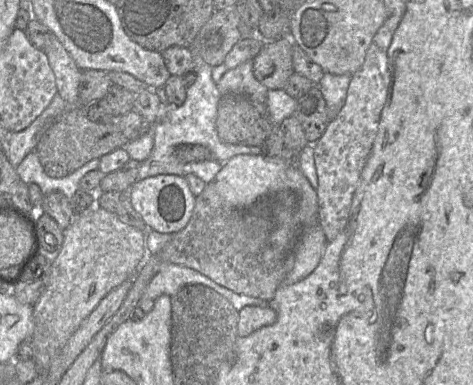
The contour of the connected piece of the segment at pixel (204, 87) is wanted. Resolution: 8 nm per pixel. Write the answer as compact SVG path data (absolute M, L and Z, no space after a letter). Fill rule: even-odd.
M198 59L196 66L198 77L193 85L187 87L185 102L180 106L167 102L163 103L159 118L153 124L154 147L149 157L141 163L137 180L143 180L159 174L175 174L184 177L188 174L194 174L208 184L215 180L216 175L221 170L223 166L221 162L227 162L240 154L263 155L262 145L229 144L219 138L216 120L218 106L223 96L217 88L217 82L229 69L225 64L212 67L208 63L199 62ZM183 143L206 146L212 152L212 158L214 159L200 162L181 162L175 156L174 150L176 146Z

